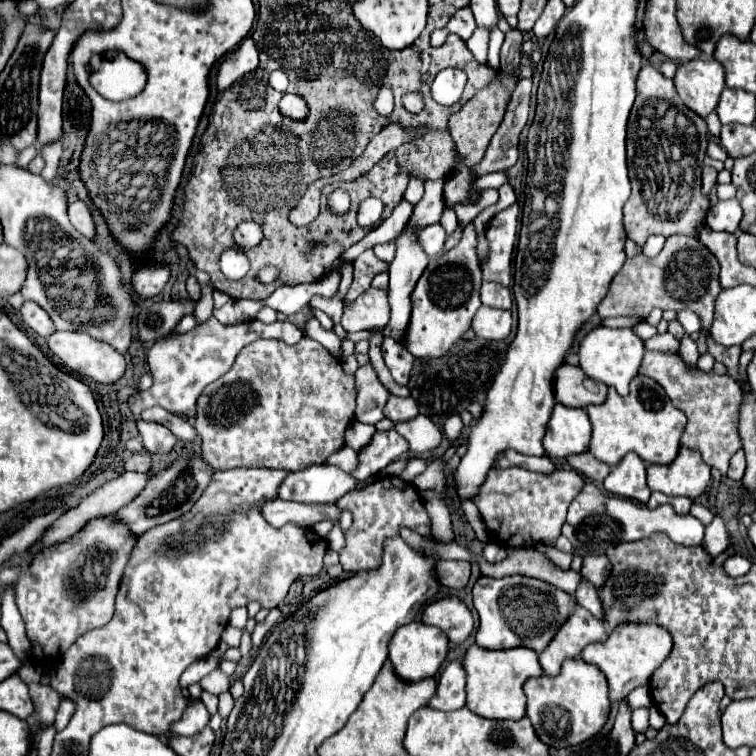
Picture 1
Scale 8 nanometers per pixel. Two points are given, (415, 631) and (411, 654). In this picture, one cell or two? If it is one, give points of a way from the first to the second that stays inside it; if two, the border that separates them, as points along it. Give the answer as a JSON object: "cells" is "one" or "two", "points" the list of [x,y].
{"cells":"one","points":[[415,643]]}

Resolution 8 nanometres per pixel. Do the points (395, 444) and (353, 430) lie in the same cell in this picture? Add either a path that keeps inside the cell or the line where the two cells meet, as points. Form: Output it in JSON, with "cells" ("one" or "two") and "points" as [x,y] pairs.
{"cells":"two","points":[[358,453],[364,450],[364,448],[369,447],[370,442],[373,440],[374,434],[377,431]]}

